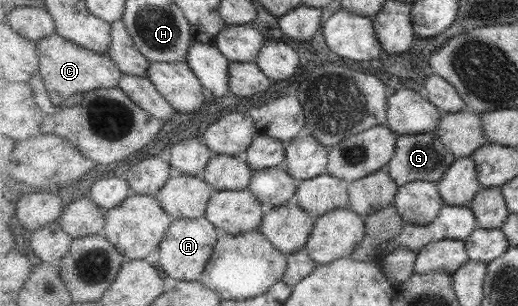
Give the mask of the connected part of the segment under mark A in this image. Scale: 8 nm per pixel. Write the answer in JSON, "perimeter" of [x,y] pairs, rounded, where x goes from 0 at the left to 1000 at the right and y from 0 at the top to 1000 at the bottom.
{"perimeter":[[[398,712],[347,716],[330,725],[330,748],[307,810],[307,853],[319,899],[344,918],[386,918],[398,856],[423,791],[425,755]]]}

